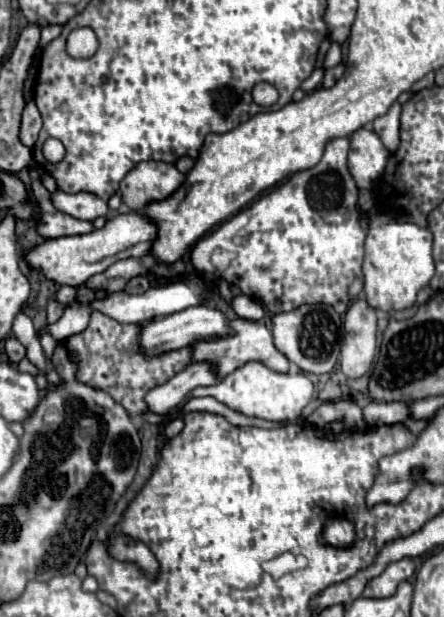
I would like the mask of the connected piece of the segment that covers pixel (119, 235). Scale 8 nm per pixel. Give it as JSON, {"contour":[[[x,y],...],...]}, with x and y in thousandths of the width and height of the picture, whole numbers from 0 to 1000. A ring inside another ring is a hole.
{"contour":[[[318,344],[264,347],[227,373],[209,373],[182,382],[119,386],[70,402],[61,412],[61,421],[74,434],[97,438],[97,444],[128,460],[187,464],[196,451],[205,451],[209,444],[236,441],[255,425],[300,418],[300,415],[313,415],[313,418],[331,415],[345,402],[349,386],[354,386],[354,363],[336,350]]]}

